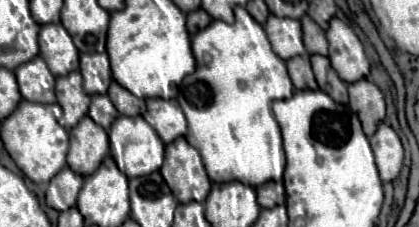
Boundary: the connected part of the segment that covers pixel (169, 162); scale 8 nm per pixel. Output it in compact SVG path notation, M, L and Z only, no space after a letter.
M179 137L165 147L165 163L161 167L161 175L167 179L179 203L203 203L209 195L211 181L203 169L201 155L185 141L185 137Z

